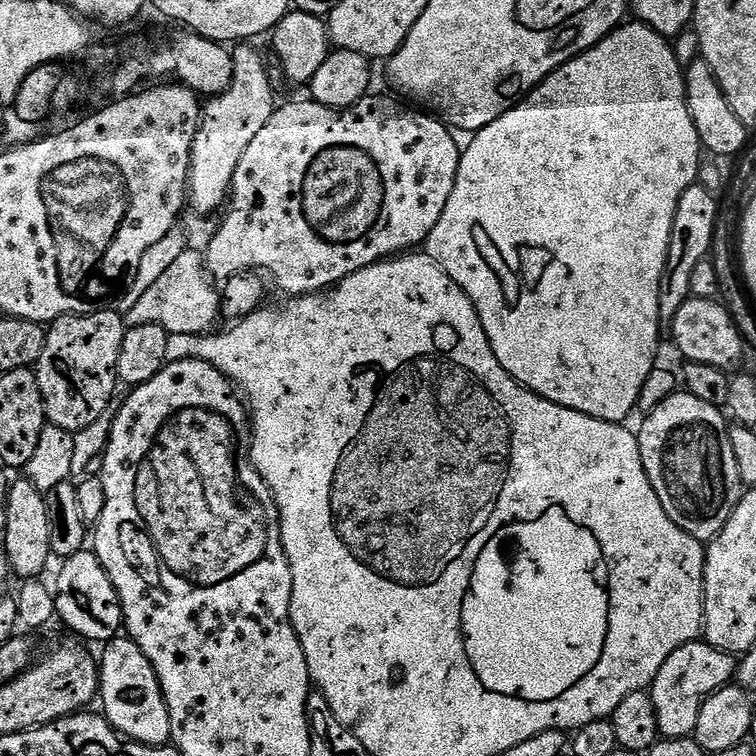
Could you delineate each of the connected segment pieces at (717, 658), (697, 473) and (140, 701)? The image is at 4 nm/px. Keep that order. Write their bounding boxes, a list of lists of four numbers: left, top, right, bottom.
[[650,640,737,739],[638,390,745,542],[98,634,172,748]]

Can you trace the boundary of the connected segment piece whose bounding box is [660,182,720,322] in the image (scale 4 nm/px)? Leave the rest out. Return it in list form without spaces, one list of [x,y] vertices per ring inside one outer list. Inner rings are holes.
[[[698,182],[689,186],[686,194],[678,202],[678,210],[674,218],[674,226],[670,234],[668,261],[664,267],[664,277],[660,283],[660,319],[671,322],[674,314],[692,296],[690,277],[698,267],[698,262],[709,259],[708,251],[712,248],[712,239],[716,236],[716,215],[720,208],[716,205],[717,193],[703,188]]]

